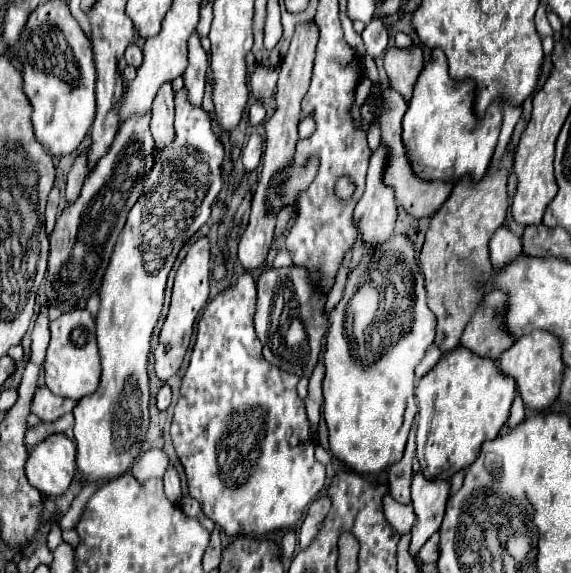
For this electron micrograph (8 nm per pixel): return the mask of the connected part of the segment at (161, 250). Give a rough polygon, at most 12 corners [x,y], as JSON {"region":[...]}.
{"region":[[175,94],[175,142],[99,290],[97,392],[77,470],[117,478],[149,424],[167,276],[223,188],[211,114]]}

